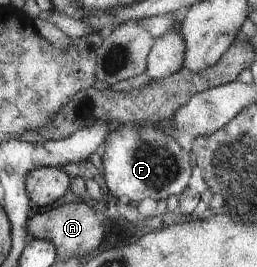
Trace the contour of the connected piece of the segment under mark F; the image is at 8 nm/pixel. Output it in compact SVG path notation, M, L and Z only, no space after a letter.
M132 124L120 125L107 135L102 146L103 175L112 195L137 206L144 198L166 200L172 194L179 196L184 192L190 180L190 154L182 150L178 141L152 124L146 124L142 130L132 130Z

